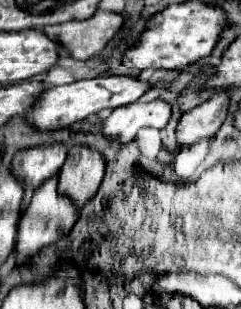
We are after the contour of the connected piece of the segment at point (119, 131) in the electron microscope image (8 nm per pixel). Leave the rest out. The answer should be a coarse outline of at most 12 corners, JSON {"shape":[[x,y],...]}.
{"shape":[[164,99],[116,107],[102,133],[120,143],[138,129],[164,129],[172,105]]}

